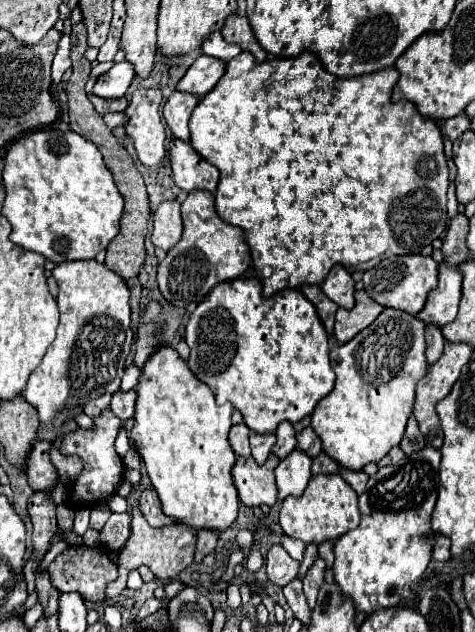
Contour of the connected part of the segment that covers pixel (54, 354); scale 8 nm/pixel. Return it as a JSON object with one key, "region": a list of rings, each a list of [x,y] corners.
{"region":[[[89,259],[59,263],[53,269],[53,277],[59,285],[57,305],[61,313],[57,337],[45,353],[41,365],[31,373],[23,391],[27,395],[25,399],[39,411],[41,423],[51,423],[63,407],[81,411],[81,405],[87,399],[97,399],[103,393],[115,393],[133,341],[129,289],[115,271],[95,259]]]}

